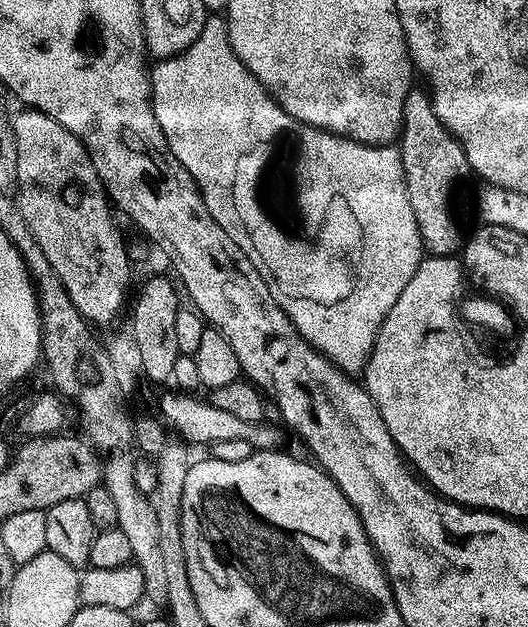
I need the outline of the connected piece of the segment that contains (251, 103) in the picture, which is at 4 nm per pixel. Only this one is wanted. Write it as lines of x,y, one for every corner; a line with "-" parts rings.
206,17
203,32
199,36
199,40
195,40
195,44
191,44
191,48
187,48
182,54
174,55
173,58
162,58
156,65
157,67
154,65
151,70
151,97
153,99
155,120
159,120
159,128
163,128
163,136
167,136
167,144
171,148
171,152
175,152
175,160
179,160
179,164
183,164
183,168
187,168
187,172
195,180
195,184
207,204
207,212
211,212
211,216
215,216
219,228
223,228
223,232
227,232
231,236
231,240
235,240
235,244
239,244
239,248
243,248
243,252
247,252
251,264
255,264
255,268
259,268
259,276
263,276
267,288
271,288
271,296
275,296
275,304
279,304
279,308
283,308
283,312
287,312
291,324
295,324
295,328
301,333
301,338
307,340
312,346
318,347
325,357
332,358
346,374
350,376
360,375
369,362
379,328
383,324
383,320
387,320
387,312
391,312
391,308
395,308
395,300
399,300
399,292
403,292
403,288
407,288
407,280
411,280
411,276
415,276
423,257
420,225
417,223
415,208
411,206
411,200
407,192
400,149
393,144
366,146
363,142
356,142
354,138
343,138
339,134
332,134
330,130
321,130
318,126
308,126
306,122
301,122
295,116
291,116
275,101
272,94
265,89
265,85
235,56
229,39
229,27
224,17

